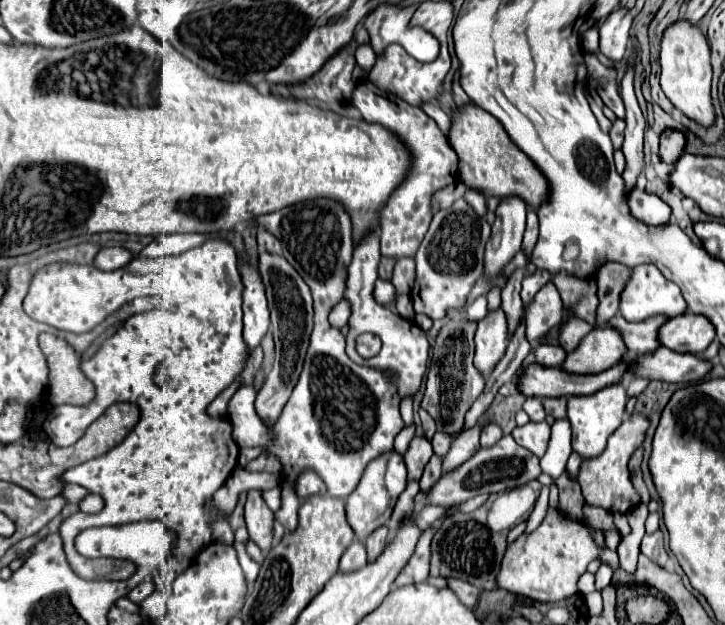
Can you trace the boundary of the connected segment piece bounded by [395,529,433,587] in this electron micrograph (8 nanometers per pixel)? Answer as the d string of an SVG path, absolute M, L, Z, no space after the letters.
M427 529L423 531L419 545L415 547L415 553L411 555L411 559L407 561L407 565L403 567L403 571L399 573L399 577L395 579L395 587L403 587L403 585L413 585L413 583L423 583L429 577L429 543L431 543L433 531Z

